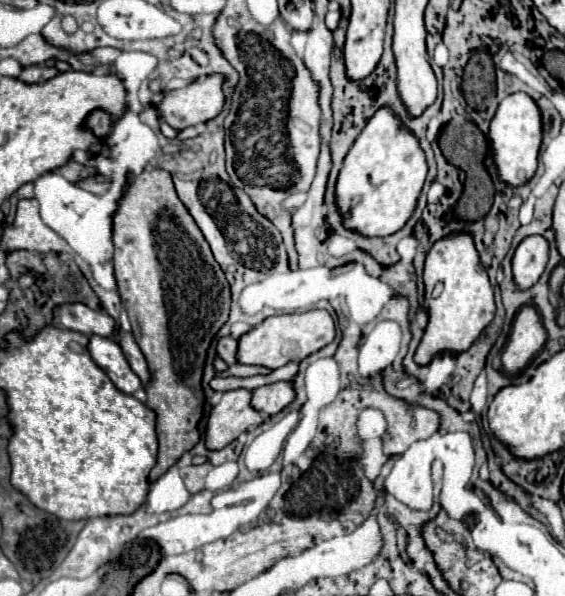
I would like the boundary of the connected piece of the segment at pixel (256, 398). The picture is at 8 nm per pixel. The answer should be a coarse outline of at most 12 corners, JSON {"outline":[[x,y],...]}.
{"outline":[[289,382],[251,392],[251,406],[267,416],[279,414],[291,400]]}

